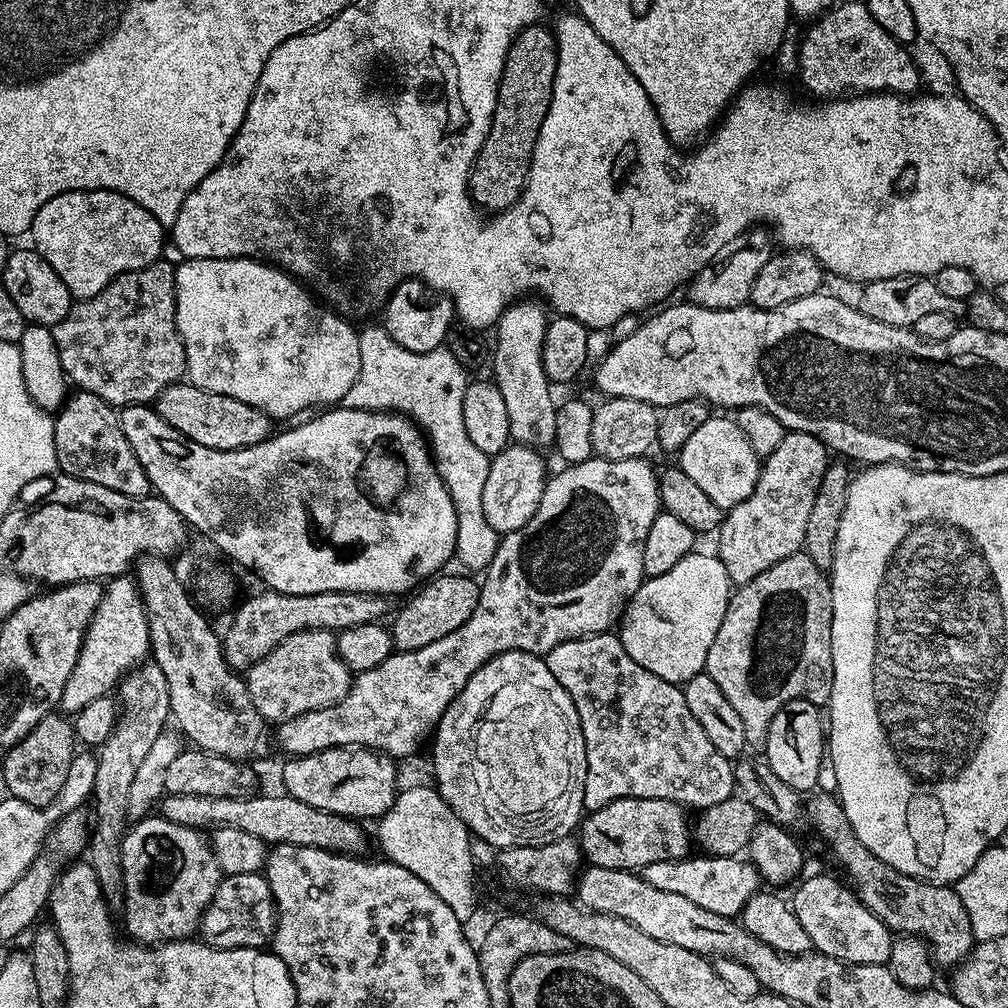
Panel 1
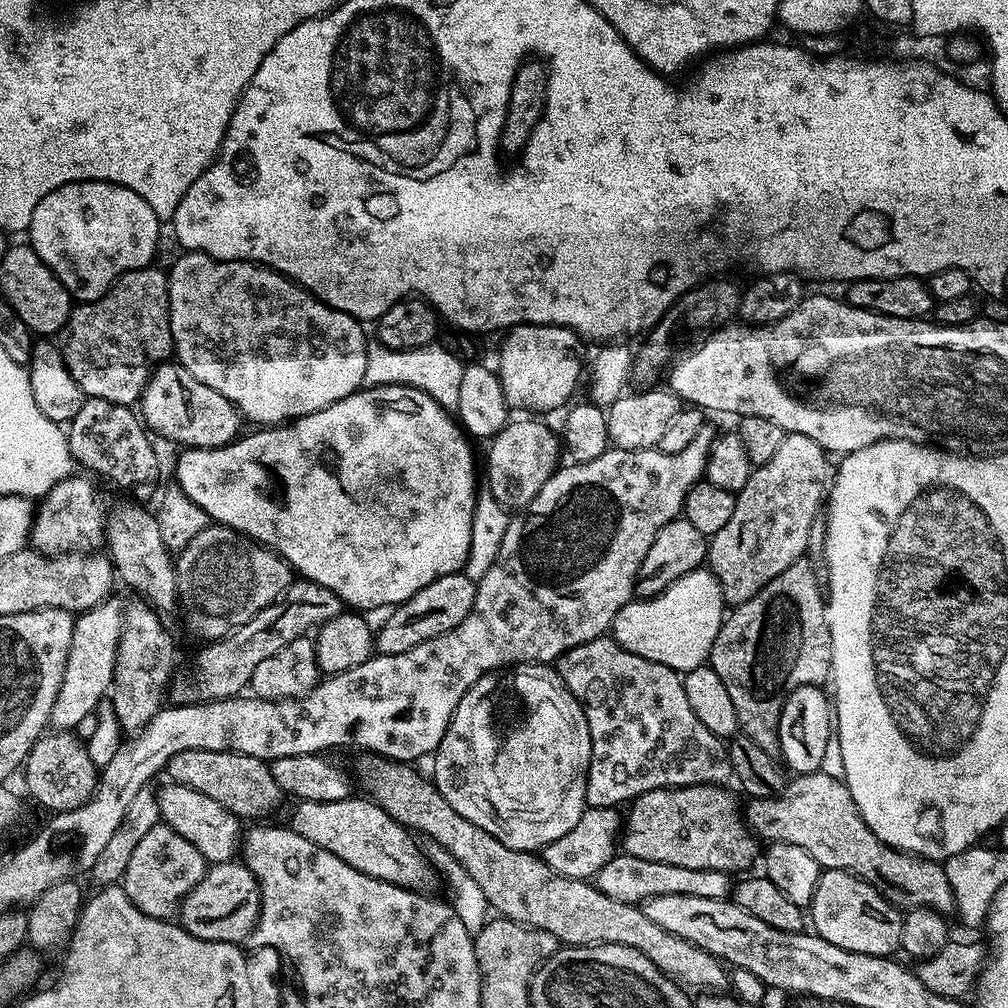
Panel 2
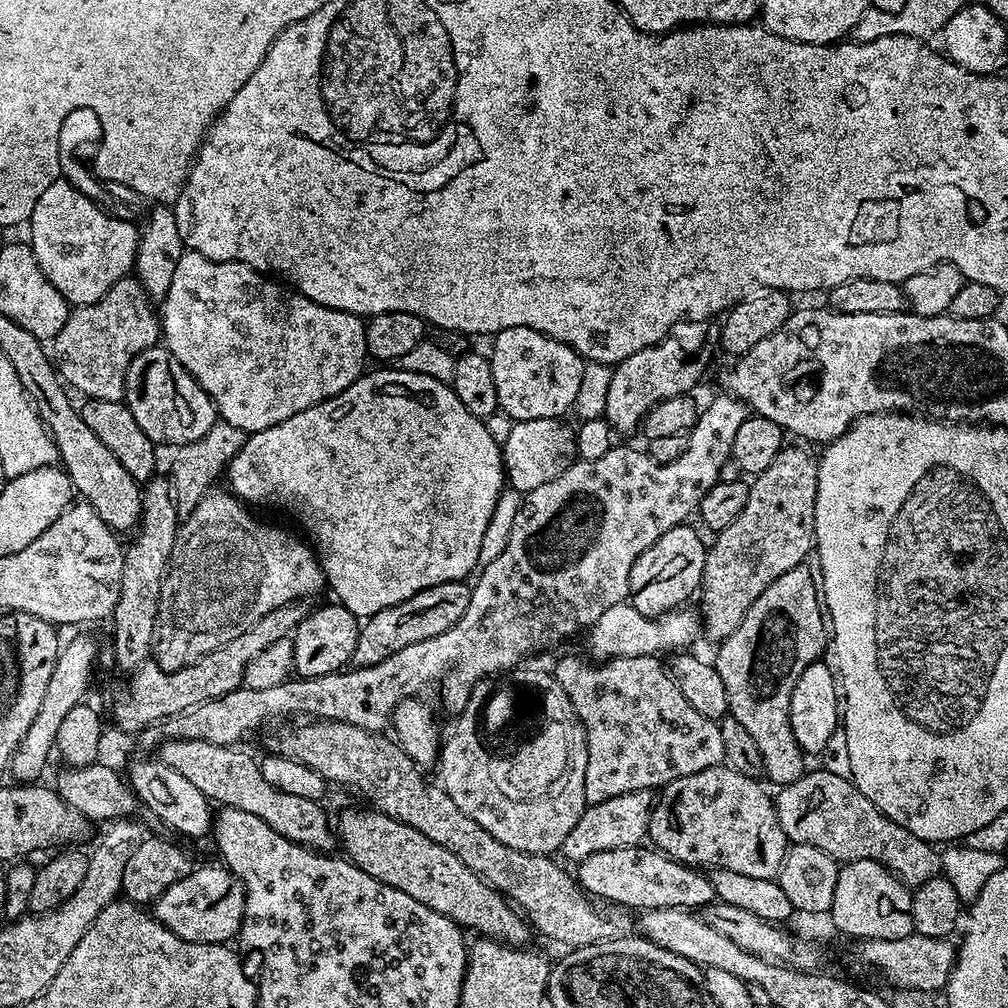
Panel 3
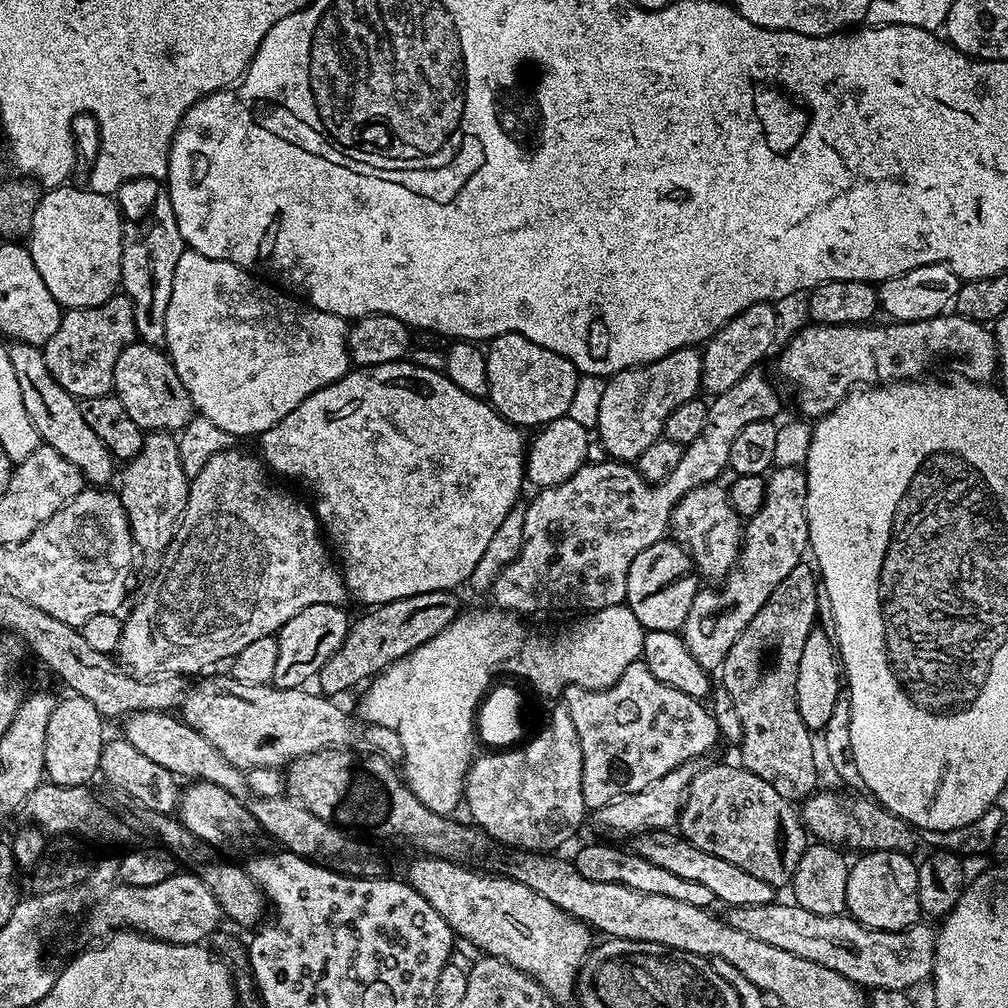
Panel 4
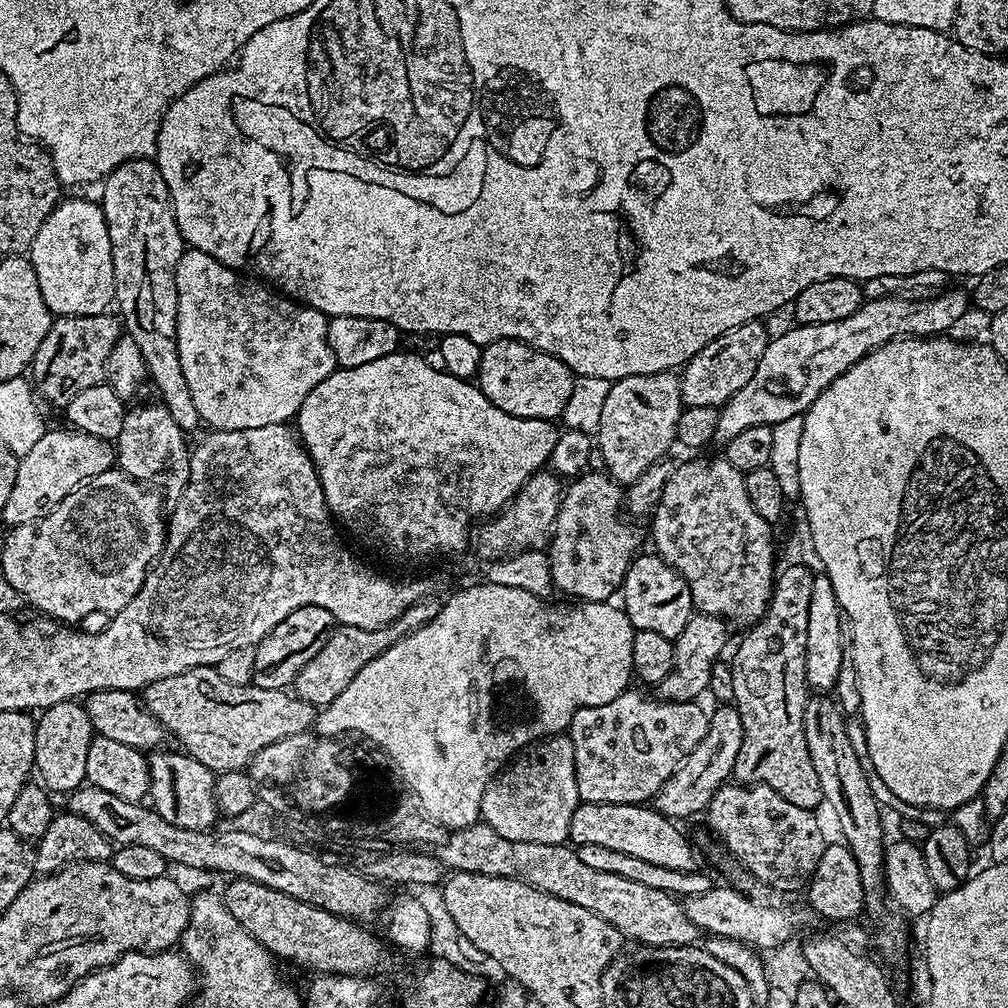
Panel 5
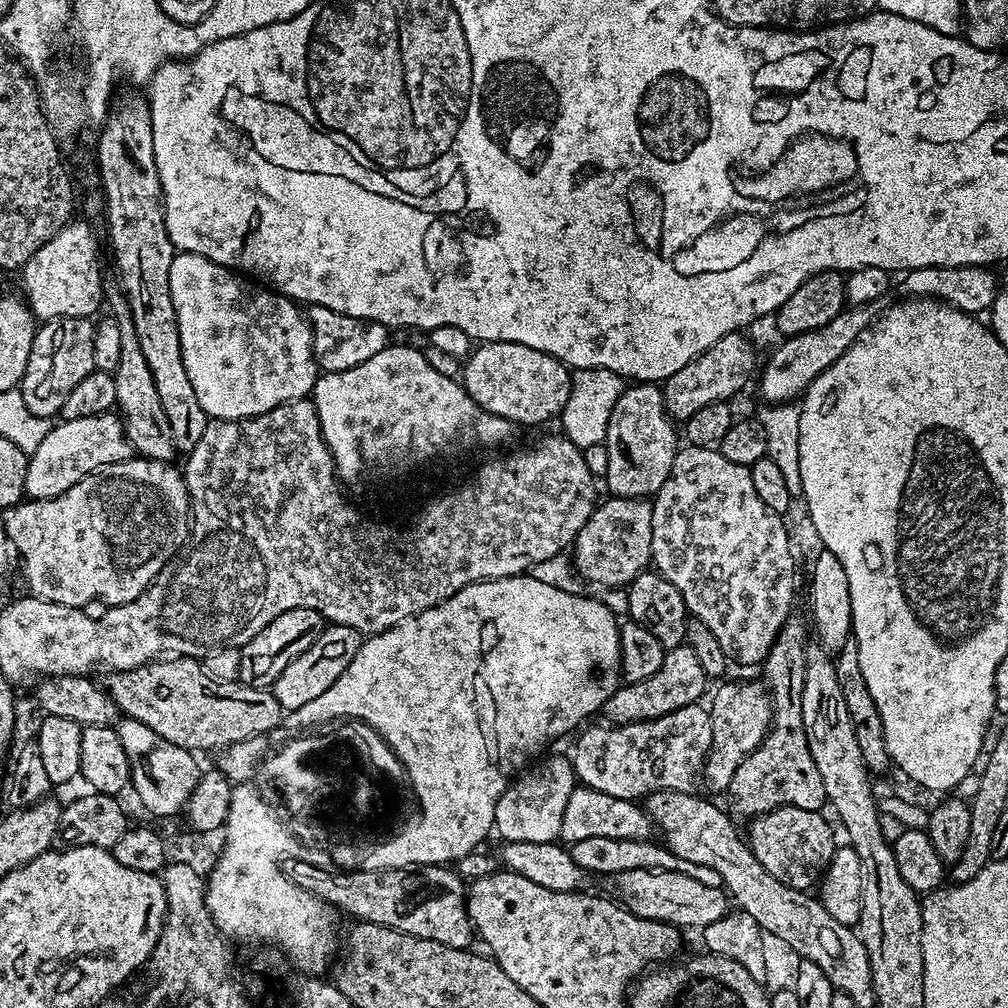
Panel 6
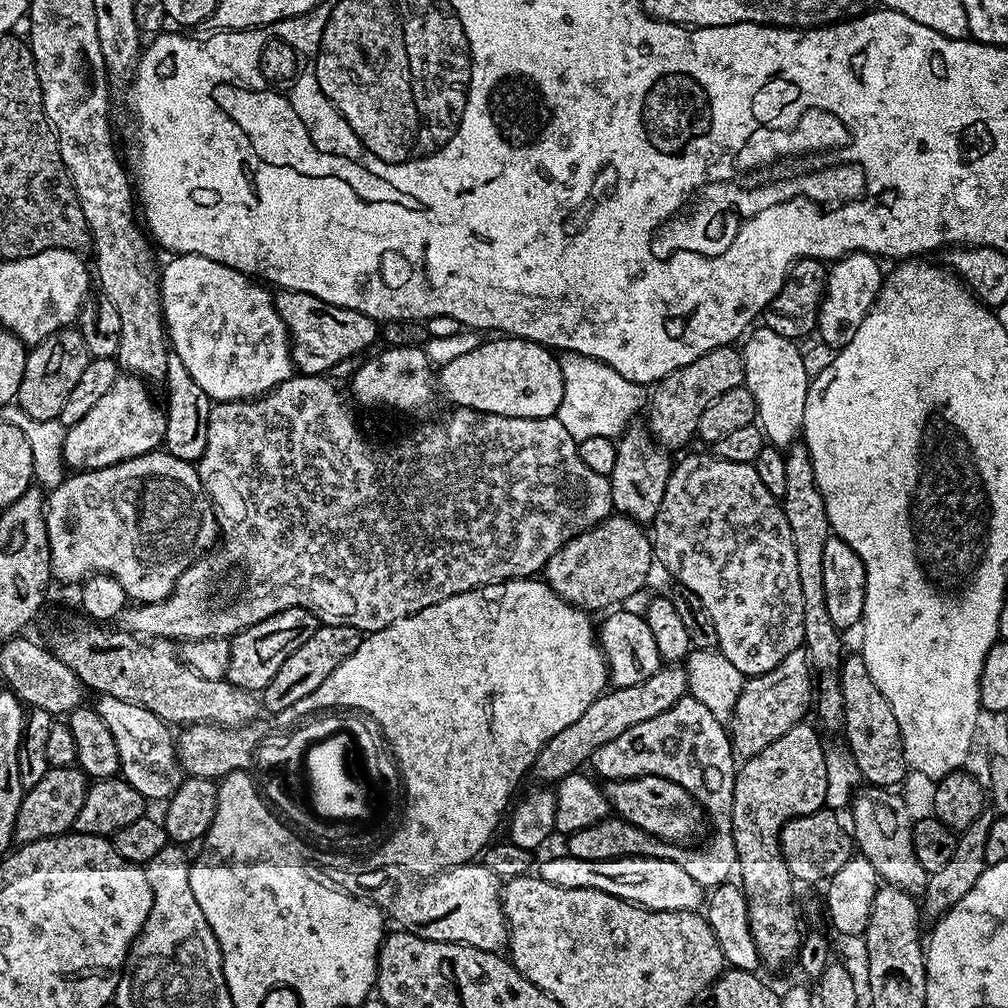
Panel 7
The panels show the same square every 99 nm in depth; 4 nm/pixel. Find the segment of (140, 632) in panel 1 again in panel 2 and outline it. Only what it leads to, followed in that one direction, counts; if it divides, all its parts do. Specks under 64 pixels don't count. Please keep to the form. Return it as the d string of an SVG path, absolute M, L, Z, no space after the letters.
M109 598L75 617L62 686L58 686L58 698L54 698L54 710L50 721L53 729L75 730L78 722L93 715L100 700L109 695L115 654L118 650L120 631L123 628L123 614L121 602L119 604L116 598Z

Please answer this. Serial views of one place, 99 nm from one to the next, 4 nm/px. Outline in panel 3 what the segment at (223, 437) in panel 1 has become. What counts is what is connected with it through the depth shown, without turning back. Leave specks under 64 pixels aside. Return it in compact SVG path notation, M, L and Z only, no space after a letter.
M164 346L142 350L142 354L130 362L126 370L123 403L127 404L130 414L134 414L134 422L142 426L142 434L157 446L192 443L202 438L218 421L216 407L206 390L198 386L182 362L178 362L178 358L174 358Z

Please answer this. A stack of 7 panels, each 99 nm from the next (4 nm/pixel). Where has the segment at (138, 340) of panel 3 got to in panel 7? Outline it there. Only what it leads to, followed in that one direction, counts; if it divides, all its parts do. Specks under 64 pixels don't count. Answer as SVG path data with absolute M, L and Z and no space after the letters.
M76 326L60 328L41 344L31 345L15 403L32 419L59 420L62 406L66 406L66 398L70 398L70 390L74 390L78 378L82 378L82 370L86 370L89 359L88 347Z

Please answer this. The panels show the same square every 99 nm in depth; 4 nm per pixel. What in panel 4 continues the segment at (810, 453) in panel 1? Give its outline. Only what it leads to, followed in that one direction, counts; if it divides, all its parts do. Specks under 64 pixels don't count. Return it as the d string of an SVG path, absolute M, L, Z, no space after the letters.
M803 468L771 469L766 480L762 510L747 517L743 525L740 553L734 566L715 586L701 587L694 602L690 602L690 614L686 614L682 635L698 666L719 669L726 654L730 654L730 646L734 646L742 630L754 622L754 614L766 606L766 598L770 598L770 594L778 590L782 578L786 578L786 574L805 559L810 548L807 497L808 476Z

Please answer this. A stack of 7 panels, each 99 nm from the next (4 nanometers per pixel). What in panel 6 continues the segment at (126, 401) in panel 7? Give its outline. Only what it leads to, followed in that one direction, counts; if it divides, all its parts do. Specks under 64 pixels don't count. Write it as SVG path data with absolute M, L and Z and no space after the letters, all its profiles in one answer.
M115 411L90 418L61 419L53 423L38 448L29 455L25 495L31 499L48 499L65 493L84 476L92 475L111 464L120 464L133 455L124 433L124 422Z

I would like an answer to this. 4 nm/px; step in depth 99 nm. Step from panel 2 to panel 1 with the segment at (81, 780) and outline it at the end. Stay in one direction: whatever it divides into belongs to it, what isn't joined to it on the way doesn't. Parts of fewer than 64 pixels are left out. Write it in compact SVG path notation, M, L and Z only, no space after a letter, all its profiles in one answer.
M49 714L17 742L8 755L3 757L4 784L13 797L29 803L30 806L43 809L56 799L62 784L69 773L73 756L78 752L78 741L71 723L63 720L63 715Z

